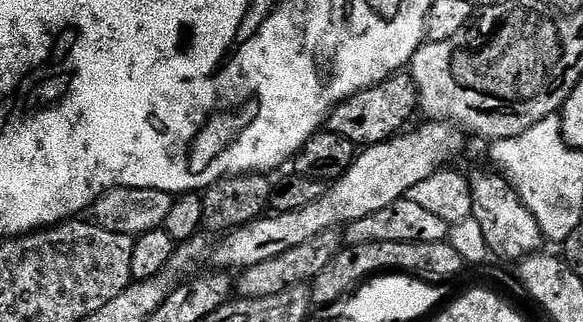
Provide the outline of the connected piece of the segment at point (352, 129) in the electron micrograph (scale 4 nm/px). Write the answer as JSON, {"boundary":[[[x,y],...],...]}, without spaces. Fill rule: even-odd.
{"boundary":[[[396,73],[383,83],[365,89],[353,97],[343,100],[331,111],[327,120],[326,130],[345,137],[349,142],[366,149],[377,143],[385,143],[394,139],[408,126],[407,122],[420,110],[419,90],[415,80],[407,73]],[[404,126],[404,127],[403,127]]]}

